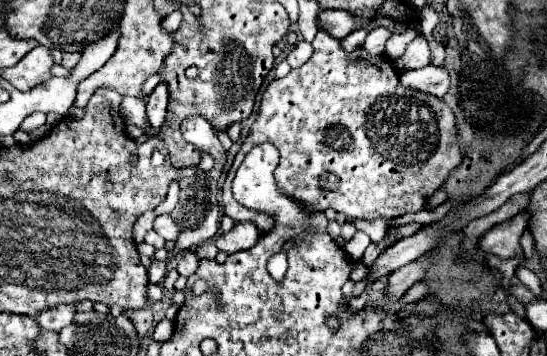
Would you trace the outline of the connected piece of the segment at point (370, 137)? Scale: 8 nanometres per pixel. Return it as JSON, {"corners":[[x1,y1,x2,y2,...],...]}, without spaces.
{"corners":[[318,32,312,46,314,54,304,66,290,70,284,78,272,80,264,90,258,116,250,128,250,134,244,138,222,188,224,214,234,222,256,224,260,234,272,230,274,216,238,204,230,192,230,184,234,180,236,168,244,160,244,154,262,142,272,142,280,150,280,164,276,168,278,188,284,188,292,200,300,200,308,212,324,212,332,208,350,218,374,220,380,216,396,218,422,210,426,198,442,186,450,170,456,168,462,160,456,142,456,118,452,110,440,98,404,88,398,82,396,68,388,56,372,58,358,52,346,54,340,42,326,32]]}

